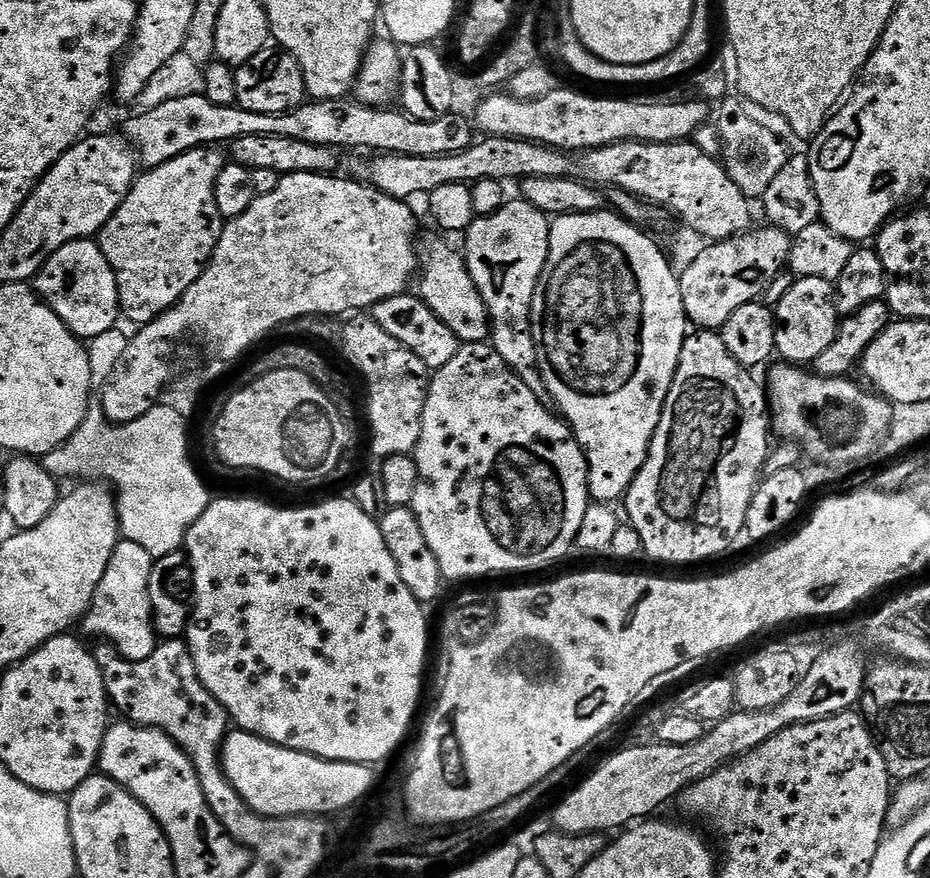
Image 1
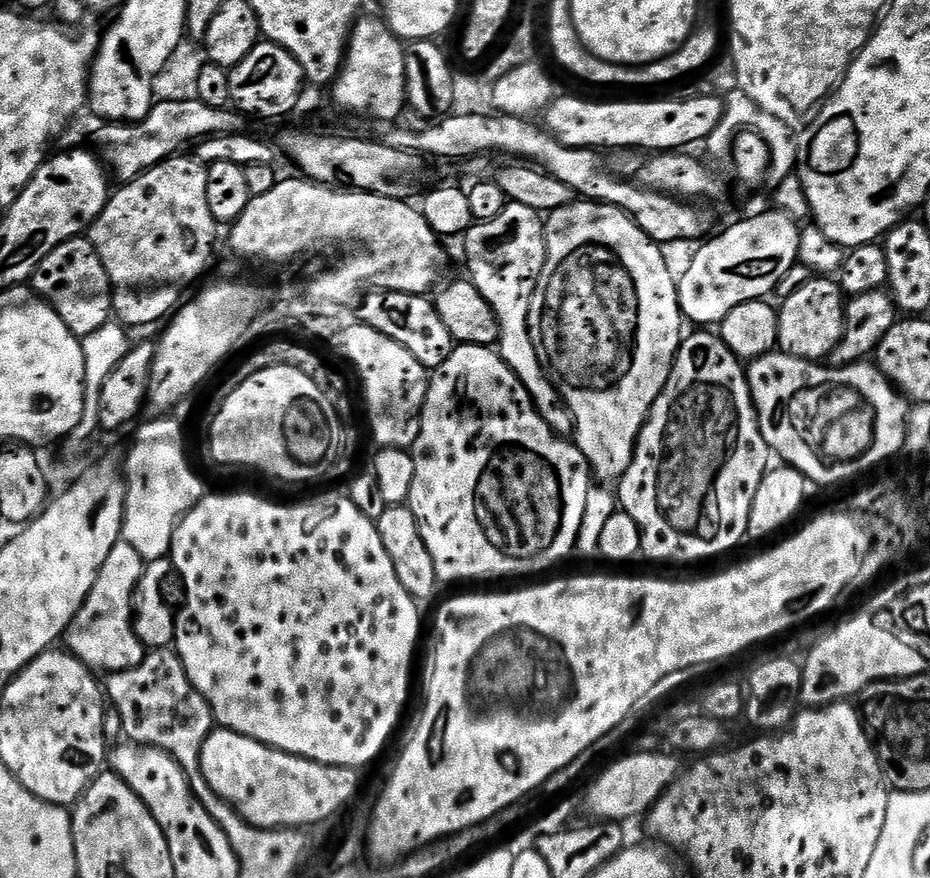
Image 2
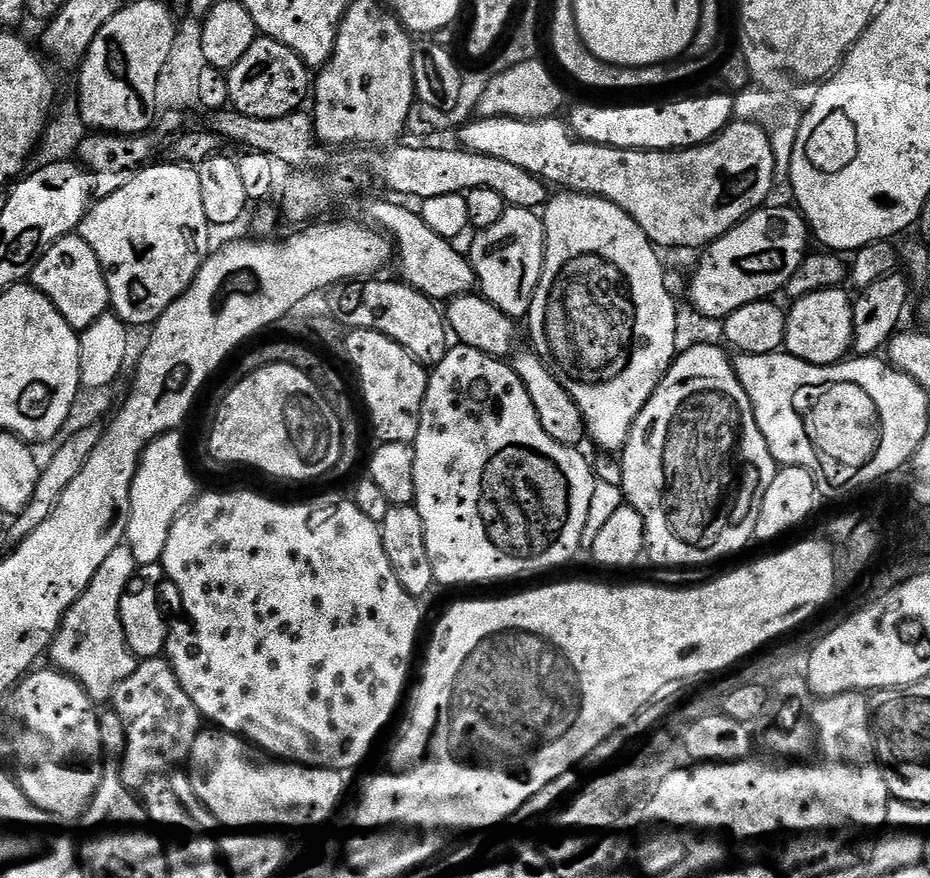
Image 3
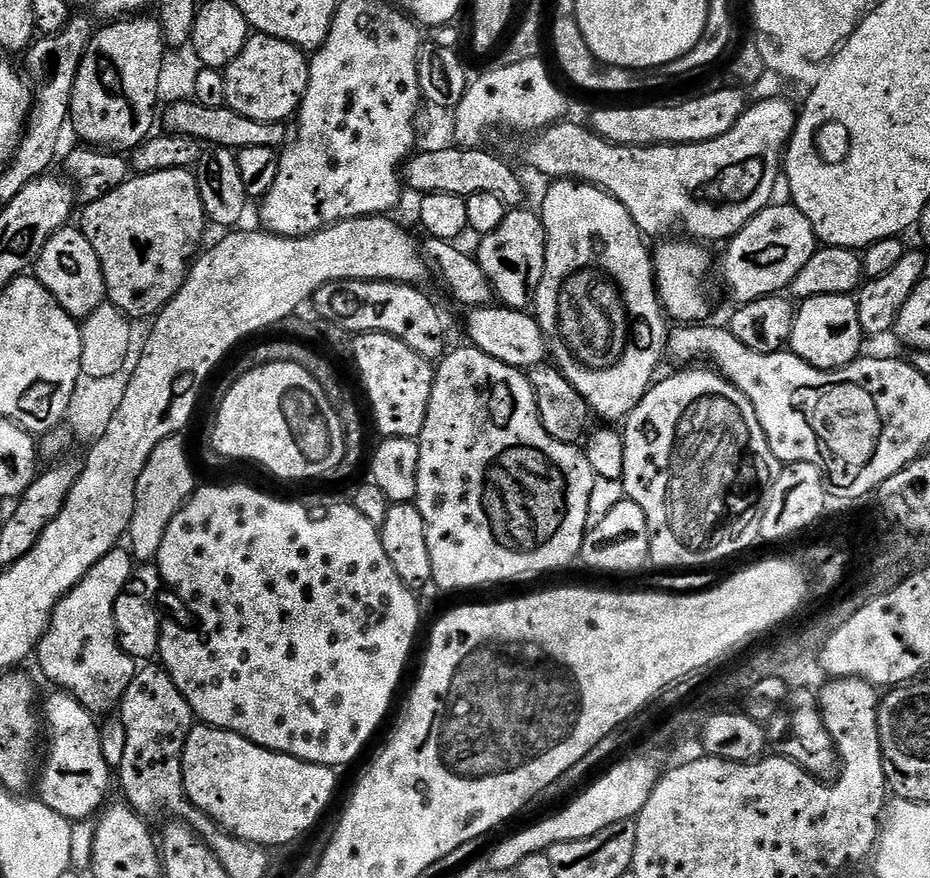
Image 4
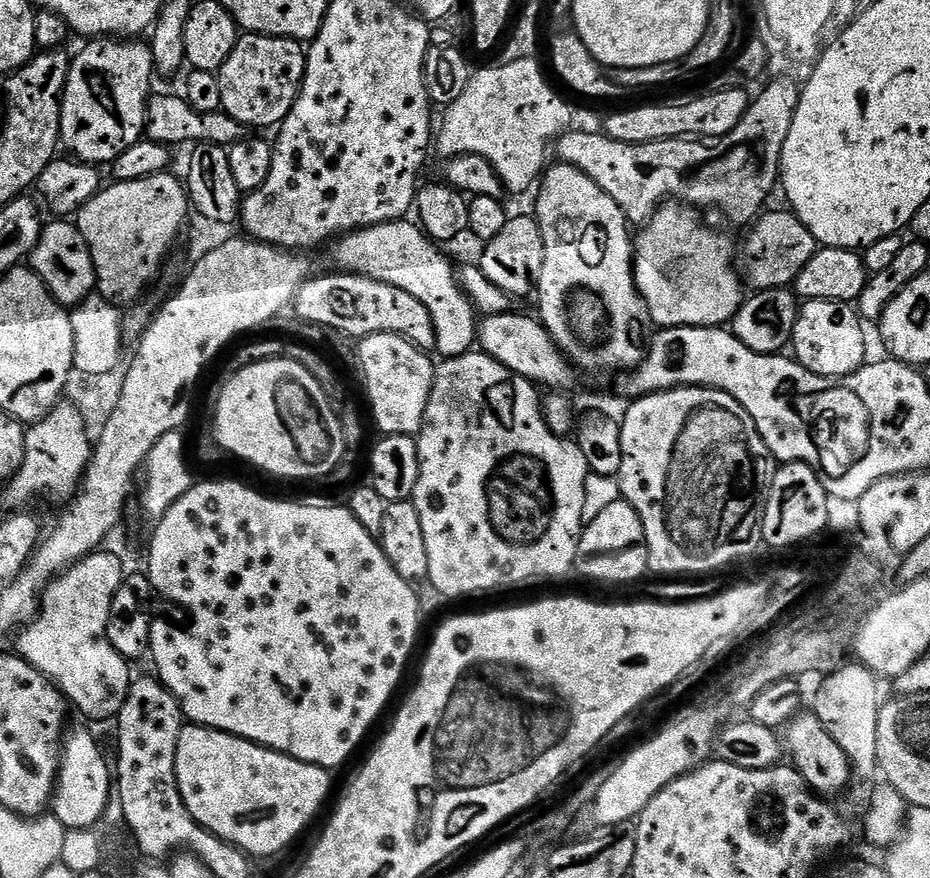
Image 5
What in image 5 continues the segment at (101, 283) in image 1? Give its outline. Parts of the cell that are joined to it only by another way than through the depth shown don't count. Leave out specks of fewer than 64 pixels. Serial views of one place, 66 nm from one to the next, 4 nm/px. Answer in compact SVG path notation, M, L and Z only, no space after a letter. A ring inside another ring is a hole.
M56 218L51 222L53 224L45 223L40 229L40 237L30 257L30 267L48 287L57 304L75 306L96 292L94 258L90 254L90 246L86 246L86 238L82 238L75 223L64 218Z

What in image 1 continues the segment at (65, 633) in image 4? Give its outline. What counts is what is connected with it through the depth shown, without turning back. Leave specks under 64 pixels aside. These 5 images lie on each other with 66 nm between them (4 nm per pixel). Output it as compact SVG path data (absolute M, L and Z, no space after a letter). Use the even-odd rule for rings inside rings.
M121 539L112 551L106 574L102 574L102 582L98 582L92 604L82 617L85 637L97 636L97 641L115 644L121 656L130 662L142 662L150 658L158 643L150 606L150 574L153 563L154 557L145 548L138 546L138 542Z

